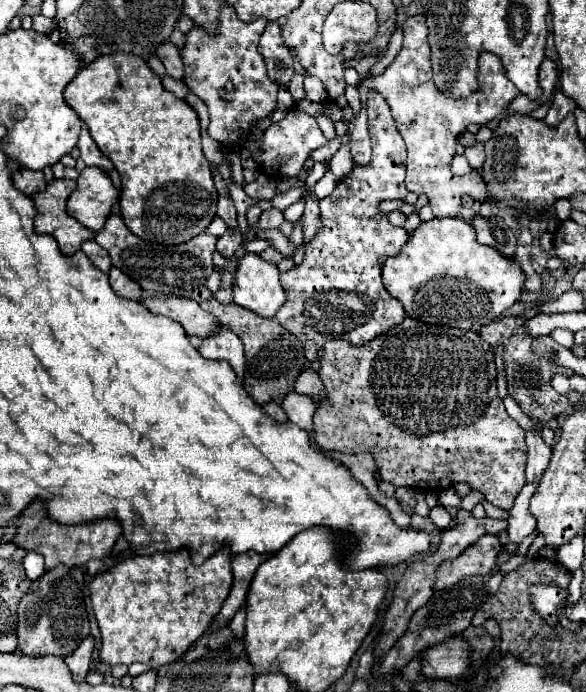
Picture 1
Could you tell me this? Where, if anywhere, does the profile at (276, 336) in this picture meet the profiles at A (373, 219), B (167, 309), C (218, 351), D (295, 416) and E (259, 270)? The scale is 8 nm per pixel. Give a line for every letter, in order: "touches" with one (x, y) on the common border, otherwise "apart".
A: touches (293, 336)
B: touches (213, 316)
C: touches (242, 347)
D: touches (285, 395)
E: touches (252, 311)

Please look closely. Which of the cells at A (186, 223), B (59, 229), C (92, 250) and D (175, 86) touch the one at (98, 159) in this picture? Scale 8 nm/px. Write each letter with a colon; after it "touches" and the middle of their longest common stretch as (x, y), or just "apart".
A: touches (97, 145)
B: apart
C: apart
D: apart

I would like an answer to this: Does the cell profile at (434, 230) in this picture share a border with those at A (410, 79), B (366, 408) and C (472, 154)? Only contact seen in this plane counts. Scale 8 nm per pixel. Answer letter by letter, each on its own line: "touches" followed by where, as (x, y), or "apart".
A: touches (447, 216)
B: touches (439, 325)
C: apart

